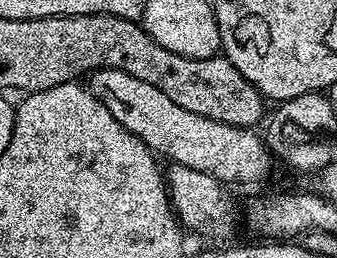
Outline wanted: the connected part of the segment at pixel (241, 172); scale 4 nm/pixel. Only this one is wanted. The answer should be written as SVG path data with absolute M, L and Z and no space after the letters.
M95 69L89 74L88 88L108 111L112 111L116 123L139 137L159 158L167 157L167 162L192 167L192 171L204 171L204 175L212 175L223 183L258 181L270 173L272 154L265 140L254 134L253 128L220 123L184 111L184 107L172 103L164 91L152 87L152 83L144 83L144 79L136 79L136 75L128 75L128 71Z

